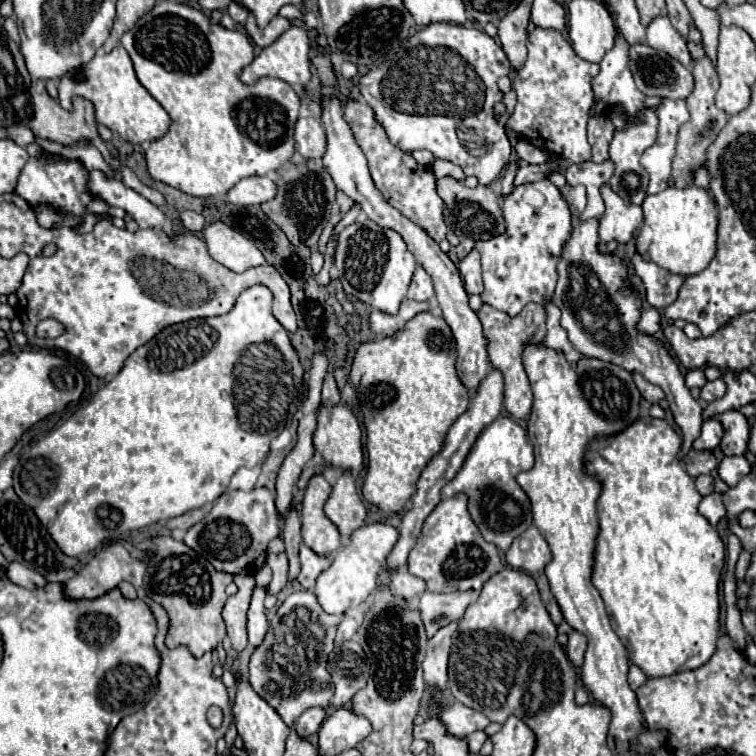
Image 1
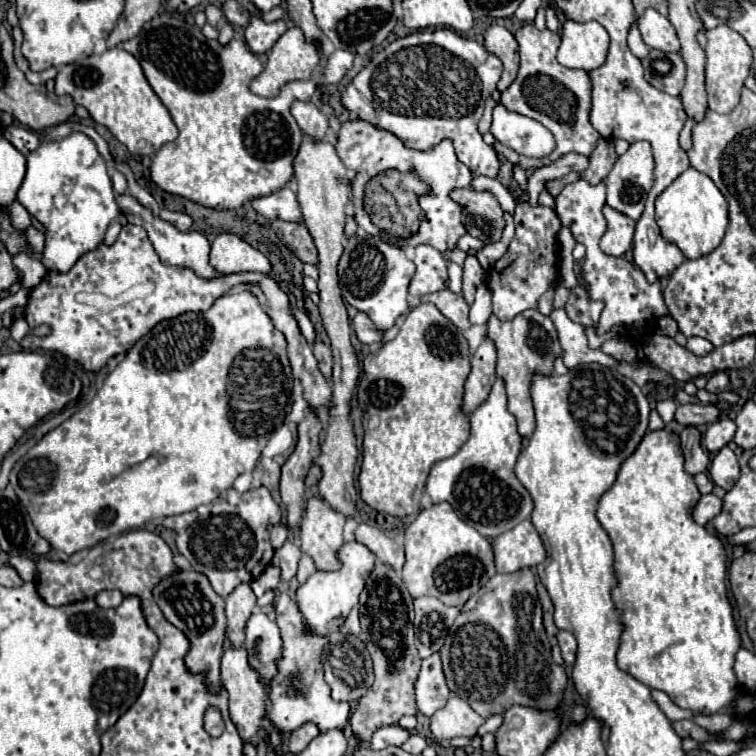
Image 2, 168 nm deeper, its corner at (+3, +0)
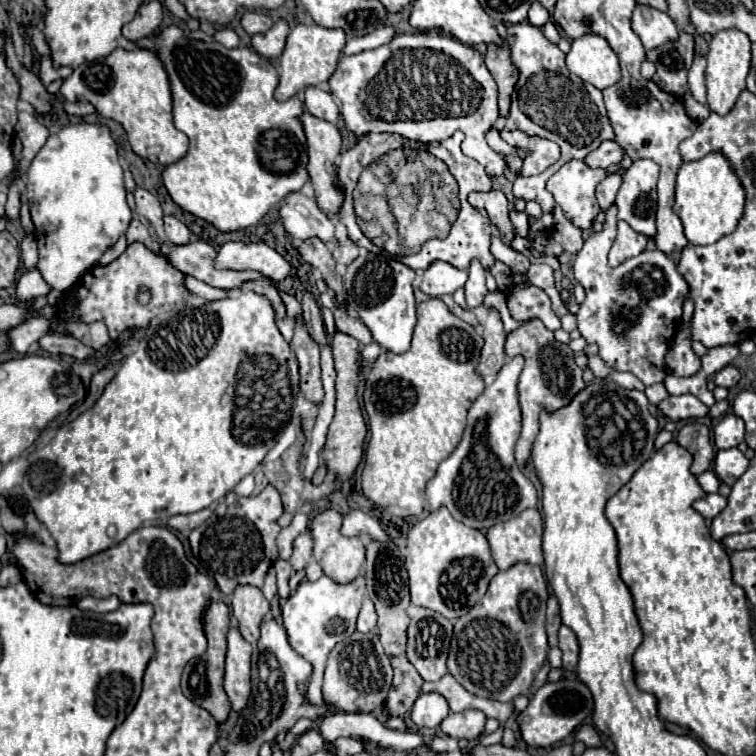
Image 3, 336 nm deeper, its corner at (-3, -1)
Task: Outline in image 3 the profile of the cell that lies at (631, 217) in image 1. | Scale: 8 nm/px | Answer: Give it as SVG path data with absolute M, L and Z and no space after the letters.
M619 220L617 238L615 238L611 252L609 252L609 264L615 268L621 262L625 262L627 258L641 254L645 250L645 246L647 246L647 238L643 234L635 232L627 222Z

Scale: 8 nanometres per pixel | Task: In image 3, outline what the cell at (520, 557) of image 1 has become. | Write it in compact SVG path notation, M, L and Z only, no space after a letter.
M527 508L523 514L491 526L487 540L497 568L507 570L517 562L543 564L541 536L543 518L537 508Z

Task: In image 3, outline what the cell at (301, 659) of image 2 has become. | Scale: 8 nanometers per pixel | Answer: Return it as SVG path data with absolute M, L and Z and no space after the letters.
M333 712L319 722L319 728L325 742L333 742L339 736L367 742L371 750L365 750L365 752L379 752L381 748L387 748L393 752L405 752L423 744L423 738L419 734L407 732L407 730L403 732L389 730L371 714Z

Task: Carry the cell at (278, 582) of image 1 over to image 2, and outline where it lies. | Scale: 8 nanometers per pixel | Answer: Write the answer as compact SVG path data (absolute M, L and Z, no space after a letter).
M287 539L285 545L275 551L275 557L273 557L271 565L281 569L281 581L283 583L287 583L287 581L291 581L295 577L299 557L301 557L301 549L291 539Z

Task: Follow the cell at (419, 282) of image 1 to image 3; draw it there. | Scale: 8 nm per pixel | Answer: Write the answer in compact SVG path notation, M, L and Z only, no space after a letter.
M433 262L423 276L421 290L433 298L443 294L453 294L467 282L467 272L459 270L447 262Z

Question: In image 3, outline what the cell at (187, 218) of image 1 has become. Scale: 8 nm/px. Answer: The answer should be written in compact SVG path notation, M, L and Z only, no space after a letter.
M165 216L163 222L165 222L165 234L173 246L181 246L181 244L189 242L191 232L181 220L177 220L175 216Z

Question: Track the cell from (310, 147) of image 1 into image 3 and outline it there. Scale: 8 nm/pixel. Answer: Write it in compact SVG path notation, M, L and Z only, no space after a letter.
M317 86L305 88L305 108L309 114L323 118L331 124L335 124L339 120L339 108L337 108L333 96Z

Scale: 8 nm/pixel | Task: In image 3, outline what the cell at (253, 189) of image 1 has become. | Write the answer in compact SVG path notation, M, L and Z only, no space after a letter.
M299 192L289 194L281 204L281 218L285 230L295 240L317 236L323 242L337 242L333 220L317 206L315 200L309 200Z

